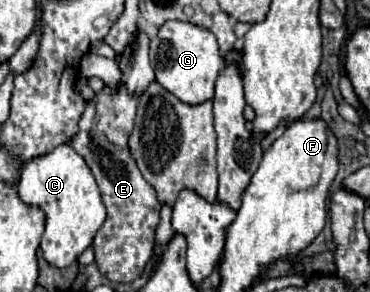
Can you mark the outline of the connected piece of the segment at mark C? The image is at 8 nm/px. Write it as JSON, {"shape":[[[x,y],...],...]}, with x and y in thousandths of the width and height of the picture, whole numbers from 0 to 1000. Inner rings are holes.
{"shape":[[[162,493],[141,527],[130,521],[65,555],[49,610],[49,671],[65,699],[97,705],[119,726],[124,753],[108,849],[119,890],[146,918],[184,918],[200,904],[216,870],[249,842],[249,822],[286,747],[286,712],[243,575],[184,493]]]}

